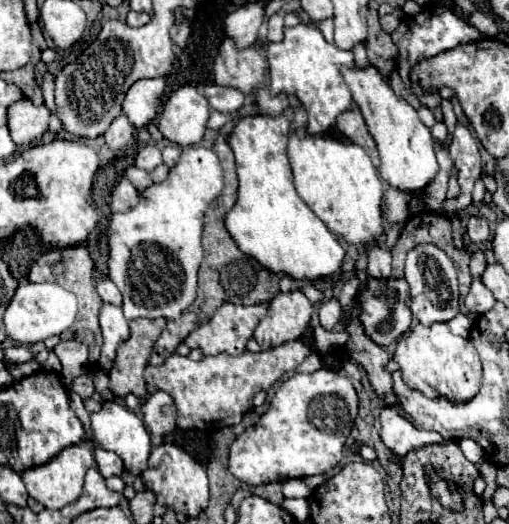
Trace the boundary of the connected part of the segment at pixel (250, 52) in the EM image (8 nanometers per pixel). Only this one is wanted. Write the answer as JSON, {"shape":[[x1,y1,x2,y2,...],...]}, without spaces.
{"shape":[[267,25,261,27,259,31,259,37,253,45,245,47,245,49,239,49,235,45,233,39,225,37,221,47,219,47,219,53,215,57,215,63,213,63,213,77,215,77,215,83,217,85,227,85,227,87,233,87,233,89,239,89,241,93,249,95,249,93,255,93,255,99,257,99,257,111,263,113,263,115,281,115,287,107,289,107,289,99,287,95,271,95,269,93,269,77,267,77,267,71,269,71,269,65,267,65]]}

